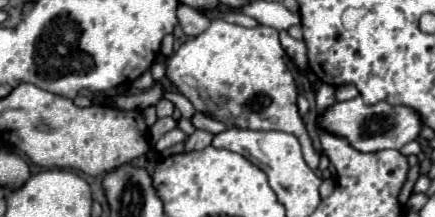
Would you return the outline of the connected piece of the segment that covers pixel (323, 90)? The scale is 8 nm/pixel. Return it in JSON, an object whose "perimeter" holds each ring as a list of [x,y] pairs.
{"perimeter":[[[323,84],[319,90],[317,90],[317,112],[323,112],[323,108],[335,104],[335,96],[333,96],[333,86],[329,84]]]}

